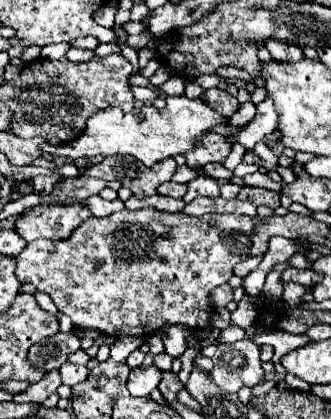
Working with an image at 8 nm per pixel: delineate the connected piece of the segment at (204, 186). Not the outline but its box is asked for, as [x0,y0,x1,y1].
[183,175,219,203]

